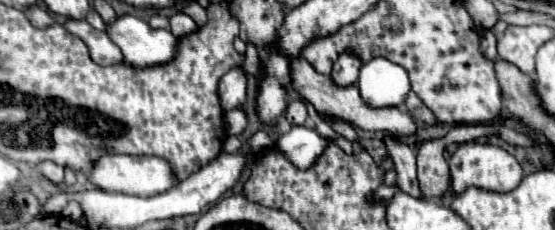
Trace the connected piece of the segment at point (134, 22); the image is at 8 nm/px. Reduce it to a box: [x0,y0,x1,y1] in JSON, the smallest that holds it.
[106,16,178,68]

